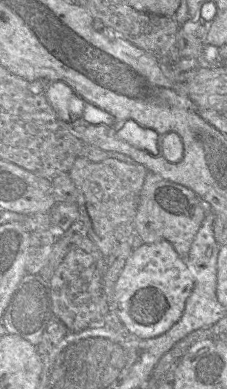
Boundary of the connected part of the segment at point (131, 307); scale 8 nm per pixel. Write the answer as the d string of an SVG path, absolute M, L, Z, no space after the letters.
M166 240L142 244L132 250L114 284L118 316L125 329L139 338L151 338L168 331L182 316L194 287L185 259Z

